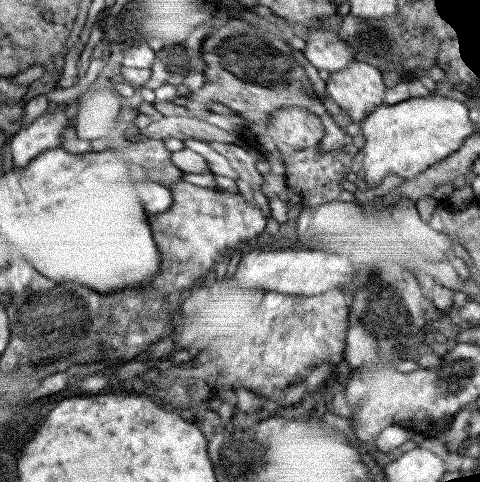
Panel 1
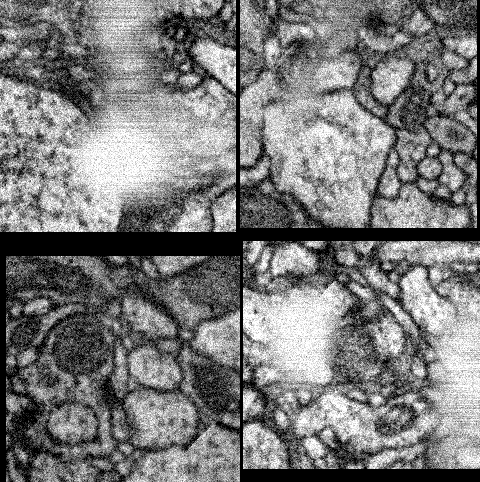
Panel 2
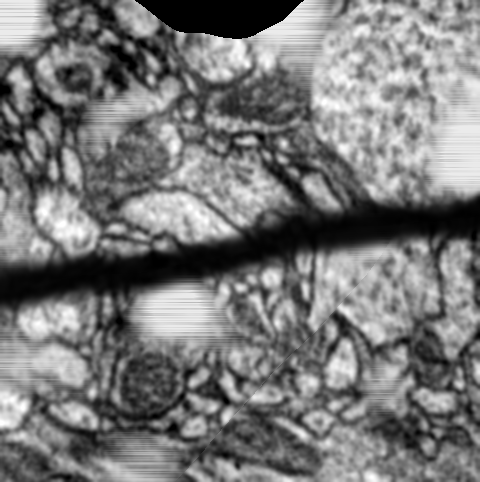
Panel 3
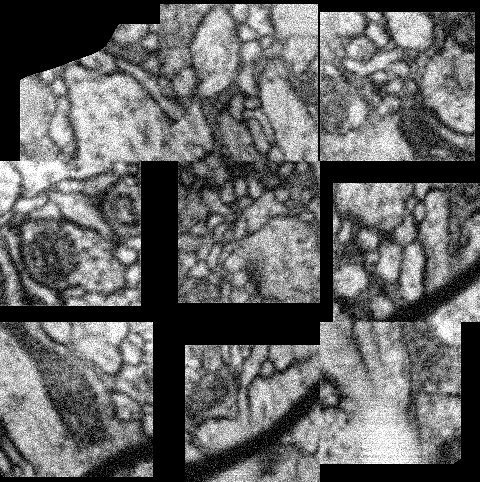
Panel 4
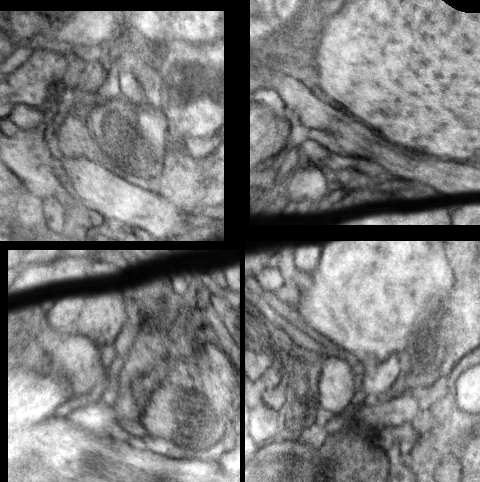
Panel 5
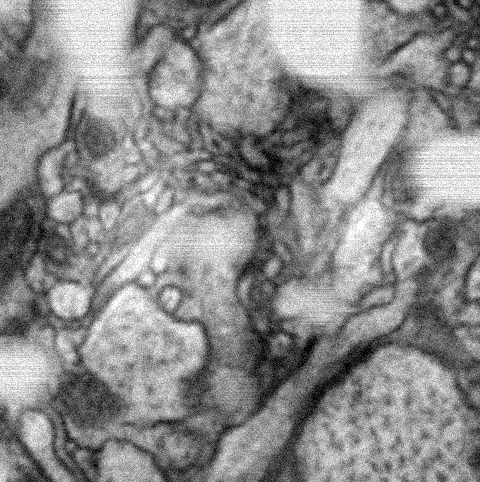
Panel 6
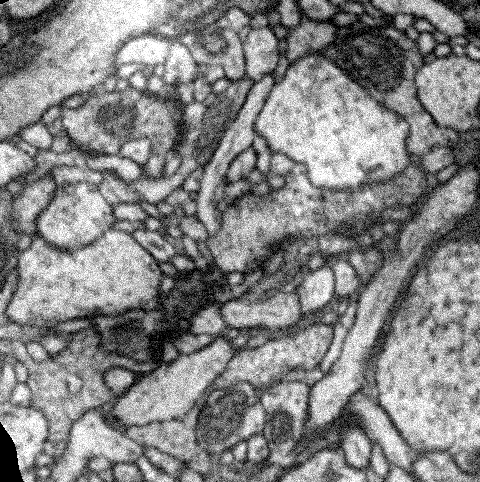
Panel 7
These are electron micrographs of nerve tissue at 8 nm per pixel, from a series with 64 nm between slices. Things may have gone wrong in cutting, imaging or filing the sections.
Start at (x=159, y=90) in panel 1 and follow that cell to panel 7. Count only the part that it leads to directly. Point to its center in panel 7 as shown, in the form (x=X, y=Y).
(x=193, y=112)

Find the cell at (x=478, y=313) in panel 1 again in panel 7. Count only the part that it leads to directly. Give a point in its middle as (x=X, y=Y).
(x=125, y=473)

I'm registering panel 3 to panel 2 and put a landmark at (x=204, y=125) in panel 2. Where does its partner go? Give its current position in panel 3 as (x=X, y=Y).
(x=245, y=179)

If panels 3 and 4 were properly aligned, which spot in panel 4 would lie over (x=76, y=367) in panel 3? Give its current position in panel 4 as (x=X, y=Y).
(x=2, y=207)

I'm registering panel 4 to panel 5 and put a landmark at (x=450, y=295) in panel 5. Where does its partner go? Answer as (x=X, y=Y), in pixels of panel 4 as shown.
(x=308, y=455)

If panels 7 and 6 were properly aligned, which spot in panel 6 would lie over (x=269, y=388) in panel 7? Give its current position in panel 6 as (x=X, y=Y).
(x=395, y=230)

